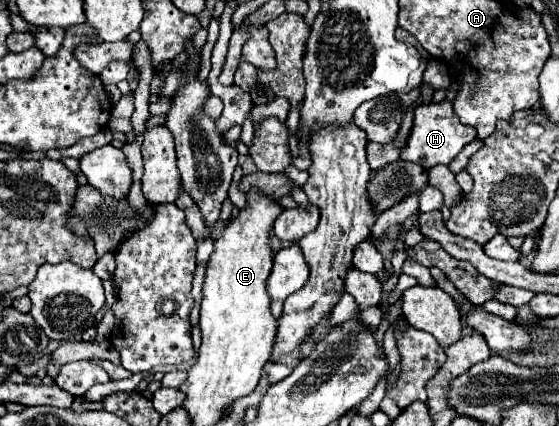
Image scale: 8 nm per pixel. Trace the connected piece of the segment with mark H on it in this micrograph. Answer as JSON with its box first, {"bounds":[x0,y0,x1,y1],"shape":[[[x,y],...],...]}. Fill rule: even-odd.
{"bounds":[400,100,476,170],"shape":[[[444,100],[440,104],[416,106],[412,134],[408,134],[408,142],[404,144],[400,158],[404,158],[408,162],[416,162],[424,170],[430,170],[438,164],[450,164],[458,156],[458,152],[466,144],[470,144],[474,138],[476,138],[476,130],[472,130],[472,126],[460,124],[460,120],[456,118],[456,114],[452,110],[452,102]]]}

